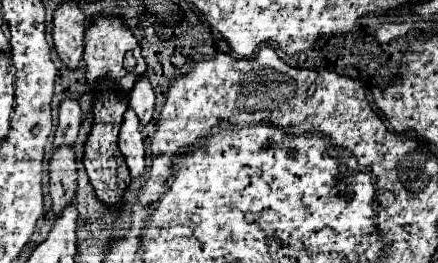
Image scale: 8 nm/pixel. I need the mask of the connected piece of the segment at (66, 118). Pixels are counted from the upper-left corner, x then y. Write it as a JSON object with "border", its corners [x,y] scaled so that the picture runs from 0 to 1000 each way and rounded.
{"border":[[[148,380],[135,403],[135,479],[121,525],[121,570],[139,555],[171,555],[185,479],[185,411],[176,380]]]}

